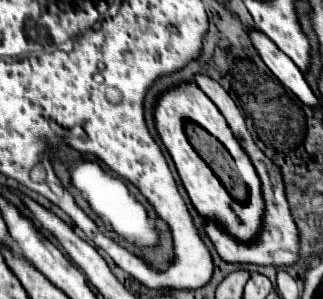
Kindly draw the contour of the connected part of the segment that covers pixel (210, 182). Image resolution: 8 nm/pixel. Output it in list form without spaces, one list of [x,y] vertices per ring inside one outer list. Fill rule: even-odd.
[[[186,81],[186,83],[180,83],[168,91],[162,91],[154,103],[154,125],[156,125],[156,131],[158,131],[158,137],[162,141],[162,145],[166,147],[168,155],[172,157],[174,165],[176,165],[176,171],[180,175],[180,181],[194,205],[194,209],[204,215],[206,219],[214,219],[216,223],[220,223],[230,235],[234,235],[238,241],[250,241],[258,229],[260,229],[260,223],[262,223],[262,195],[260,195],[260,179],[248,159],[248,155],[244,153],[244,149],[238,145],[236,137],[232,135],[232,131],[228,129],[222,113],[218,111],[218,107],[206,97],[206,93]],[[184,119],[190,119],[194,123],[198,123],[200,127],[204,127],[210,135],[214,135],[226,149],[228,153],[232,155],[234,163],[236,163],[236,171],[238,175],[244,179],[246,183],[246,189],[248,189],[248,199],[244,203],[232,199],[232,195],[226,191],[226,187],[220,183],[220,179],[212,173],[212,169],[198,157],[198,153],[192,149],[192,145],[188,143],[186,135],[184,135],[184,129],[182,129],[182,123]]]

